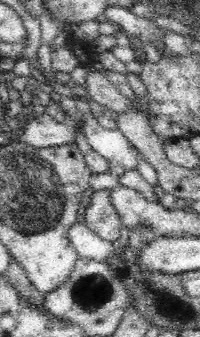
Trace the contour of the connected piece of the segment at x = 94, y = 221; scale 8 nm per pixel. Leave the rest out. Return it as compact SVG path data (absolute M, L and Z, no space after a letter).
M102 189L94 192L83 217L86 220L85 225L101 239L116 243L117 239L121 237L123 224L112 204L110 190Z

